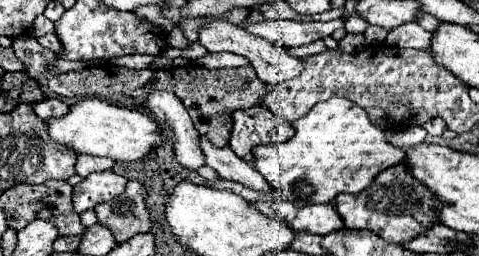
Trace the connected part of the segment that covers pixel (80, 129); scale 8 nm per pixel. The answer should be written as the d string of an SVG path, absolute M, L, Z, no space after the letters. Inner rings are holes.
M84 98L76 102L70 112L62 118L46 120L48 134L54 142L64 144L78 154L92 154L92 156L106 156L120 162L132 162L144 158L150 150L164 144L164 134L160 126L144 112L120 108L108 104L98 98Z

